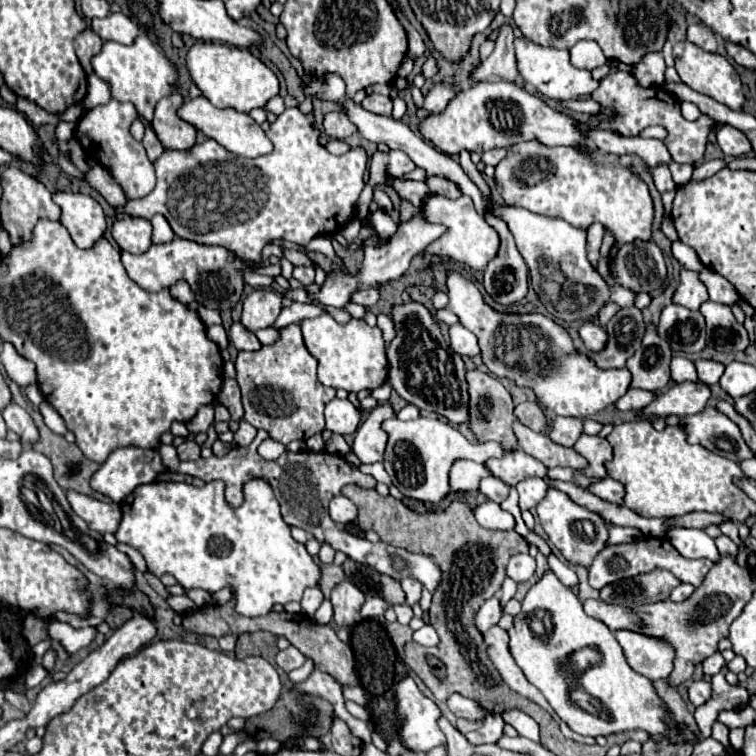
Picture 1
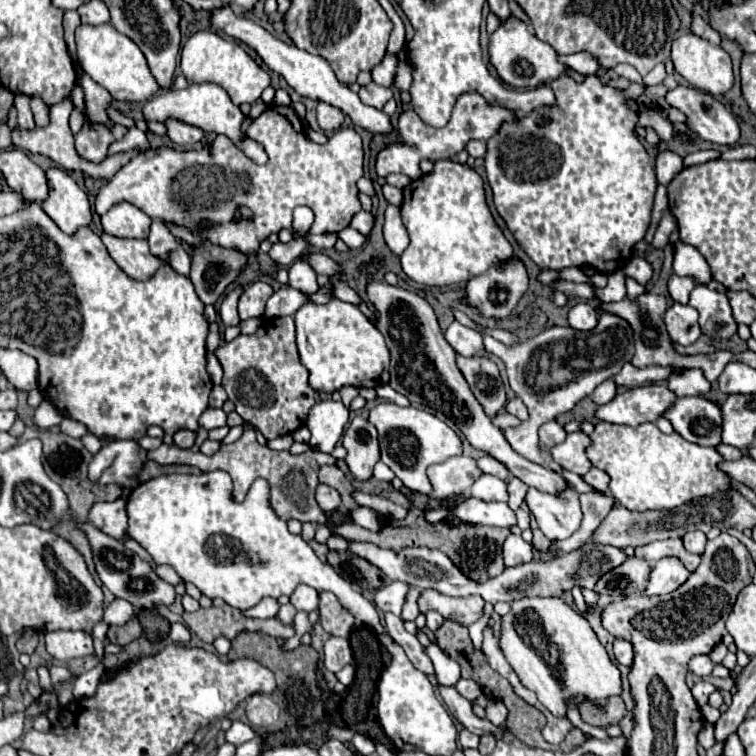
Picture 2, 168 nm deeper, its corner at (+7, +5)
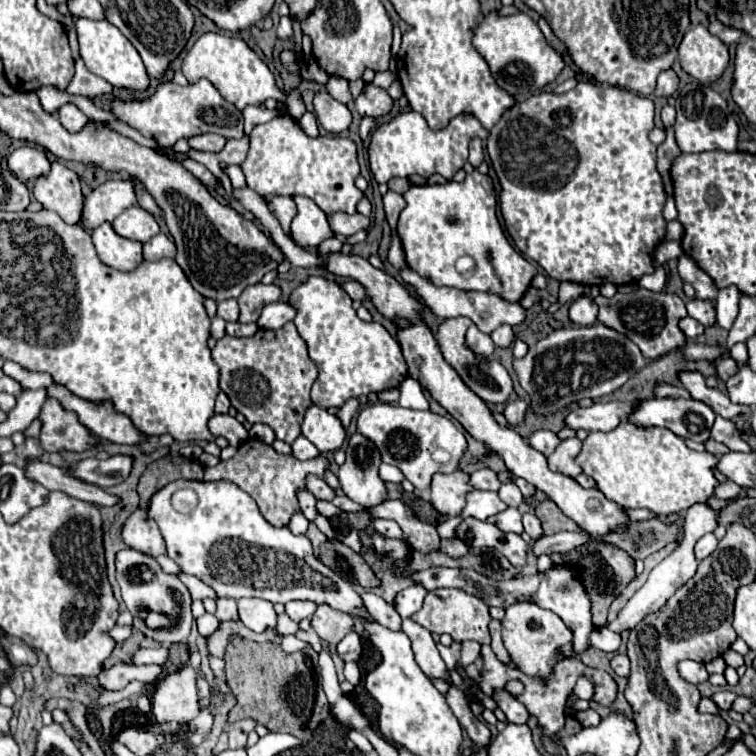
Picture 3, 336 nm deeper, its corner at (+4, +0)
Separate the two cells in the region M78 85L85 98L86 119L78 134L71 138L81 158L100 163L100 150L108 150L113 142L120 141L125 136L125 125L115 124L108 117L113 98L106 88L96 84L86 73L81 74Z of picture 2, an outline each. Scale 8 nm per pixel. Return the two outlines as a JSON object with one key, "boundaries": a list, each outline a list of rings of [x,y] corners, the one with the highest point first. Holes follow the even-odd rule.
{"boundaries":[[[[88,74],[79,77],[79,88],[82,88],[85,98],[85,117],[93,124],[114,127],[115,123],[108,117],[108,108],[112,104],[112,95],[106,88],[96,84]]],[[[85,119],[84,126],[71,138],[75,141],[75,148],[81,158],[100,163],[100,150],[108,150],[113,142],[120,141],[125,136],[124,127],[123,124],[105,127]]]]}

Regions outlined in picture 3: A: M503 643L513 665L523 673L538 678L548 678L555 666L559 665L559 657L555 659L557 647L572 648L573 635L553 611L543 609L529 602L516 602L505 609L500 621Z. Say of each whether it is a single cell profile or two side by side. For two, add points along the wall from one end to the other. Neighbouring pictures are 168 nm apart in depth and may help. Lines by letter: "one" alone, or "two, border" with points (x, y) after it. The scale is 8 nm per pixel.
A: one

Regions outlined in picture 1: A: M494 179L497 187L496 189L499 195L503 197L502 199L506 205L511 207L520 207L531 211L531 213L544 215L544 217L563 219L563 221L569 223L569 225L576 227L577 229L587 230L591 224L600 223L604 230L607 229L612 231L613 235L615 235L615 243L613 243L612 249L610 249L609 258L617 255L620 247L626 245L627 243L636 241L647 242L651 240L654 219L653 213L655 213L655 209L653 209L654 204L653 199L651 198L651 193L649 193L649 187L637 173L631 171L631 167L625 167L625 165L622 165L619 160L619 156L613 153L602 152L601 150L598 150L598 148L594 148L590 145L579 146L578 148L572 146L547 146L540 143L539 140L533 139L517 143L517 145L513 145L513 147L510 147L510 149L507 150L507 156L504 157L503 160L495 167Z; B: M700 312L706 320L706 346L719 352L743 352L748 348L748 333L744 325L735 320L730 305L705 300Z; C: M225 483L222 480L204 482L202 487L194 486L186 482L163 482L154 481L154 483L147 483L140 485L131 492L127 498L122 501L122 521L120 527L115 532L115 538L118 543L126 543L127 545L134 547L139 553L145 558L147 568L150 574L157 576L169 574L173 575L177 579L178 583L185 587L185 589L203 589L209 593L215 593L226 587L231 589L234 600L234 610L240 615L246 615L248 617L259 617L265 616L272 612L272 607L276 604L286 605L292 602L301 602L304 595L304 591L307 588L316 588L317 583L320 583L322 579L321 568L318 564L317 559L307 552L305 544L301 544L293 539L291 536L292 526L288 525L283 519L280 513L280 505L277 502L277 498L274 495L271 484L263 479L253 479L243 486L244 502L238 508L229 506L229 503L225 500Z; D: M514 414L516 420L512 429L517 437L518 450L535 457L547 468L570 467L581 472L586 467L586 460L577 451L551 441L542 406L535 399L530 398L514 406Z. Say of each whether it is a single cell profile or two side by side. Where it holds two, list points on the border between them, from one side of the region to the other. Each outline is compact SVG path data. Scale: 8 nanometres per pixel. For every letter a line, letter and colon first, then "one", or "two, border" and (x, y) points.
A: one
B: one
C: one
D: two, border (516, 420), (533, 430), (546, 432)

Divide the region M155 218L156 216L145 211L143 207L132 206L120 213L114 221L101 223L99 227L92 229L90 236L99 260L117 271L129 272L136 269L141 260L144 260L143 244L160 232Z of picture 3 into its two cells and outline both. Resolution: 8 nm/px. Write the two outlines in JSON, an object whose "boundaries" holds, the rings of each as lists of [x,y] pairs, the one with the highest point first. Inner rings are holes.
{"boundaries":[[[[140,206],[128,207],[112,221],[113,230],[125,239],[139,241],[144,244],[154,235],[159,234],[160,228],[156,216]]],[[[112,222],[101,223],[90,233],[99,260],[117,271],[129,272],[144,260],[143,244],[125,239],[113,230]]]]}

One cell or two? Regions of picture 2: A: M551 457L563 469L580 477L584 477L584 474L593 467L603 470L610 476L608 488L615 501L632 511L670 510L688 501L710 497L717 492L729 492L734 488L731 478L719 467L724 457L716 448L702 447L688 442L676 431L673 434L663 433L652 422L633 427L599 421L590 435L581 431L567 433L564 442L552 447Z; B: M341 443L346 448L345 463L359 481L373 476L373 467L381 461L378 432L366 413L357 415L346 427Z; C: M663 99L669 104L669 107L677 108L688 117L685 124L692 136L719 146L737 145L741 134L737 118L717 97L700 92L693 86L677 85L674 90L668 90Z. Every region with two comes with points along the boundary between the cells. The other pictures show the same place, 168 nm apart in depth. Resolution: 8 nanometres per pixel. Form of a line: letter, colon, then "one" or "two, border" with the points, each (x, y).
A: two, border (589, 435), (590, 444), (586, 448), (585, 453), (593, 466)
B: one
C: one

